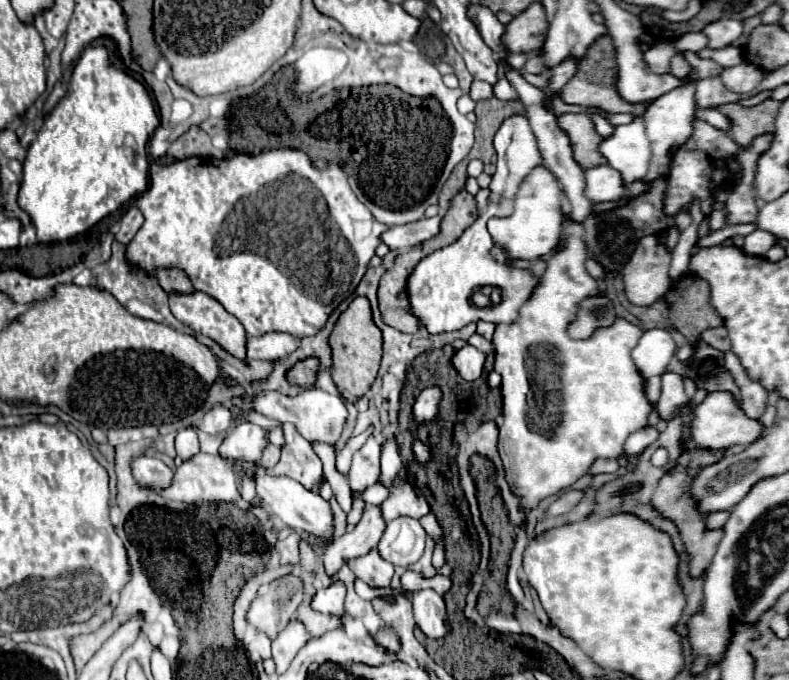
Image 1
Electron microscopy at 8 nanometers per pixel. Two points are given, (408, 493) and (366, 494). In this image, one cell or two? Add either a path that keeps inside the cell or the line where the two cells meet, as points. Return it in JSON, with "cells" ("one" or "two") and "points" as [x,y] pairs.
{"cells":"two","points":[[380,506],[388,498],[388,488]]}

